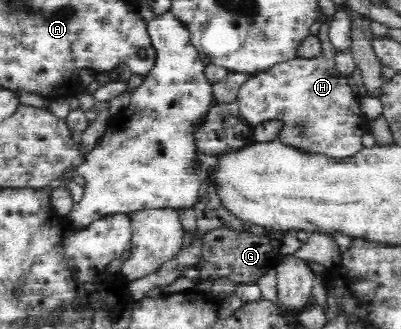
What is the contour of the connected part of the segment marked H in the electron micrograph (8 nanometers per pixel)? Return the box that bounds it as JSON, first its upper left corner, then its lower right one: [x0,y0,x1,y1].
[236,38,367,160]

